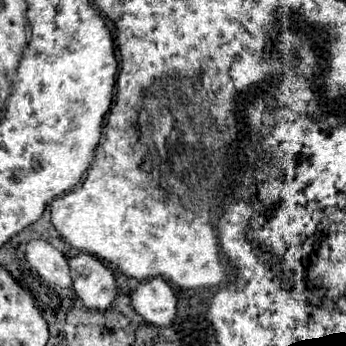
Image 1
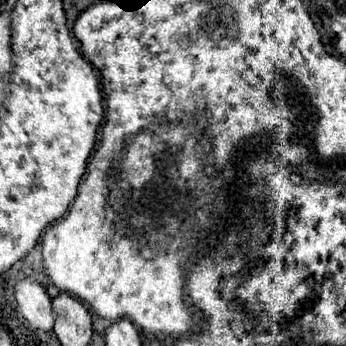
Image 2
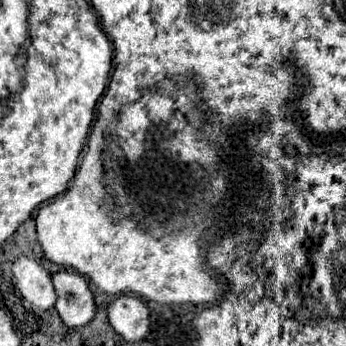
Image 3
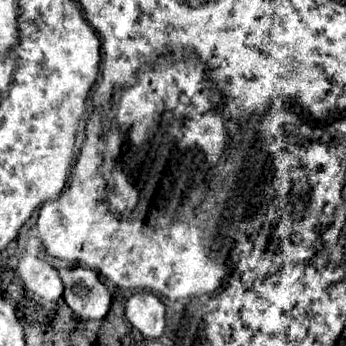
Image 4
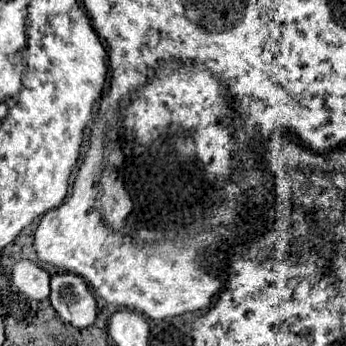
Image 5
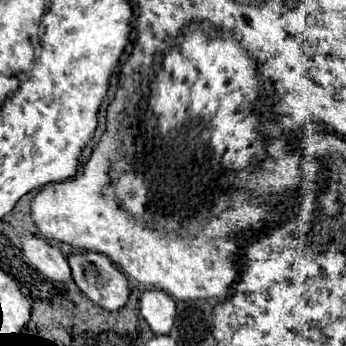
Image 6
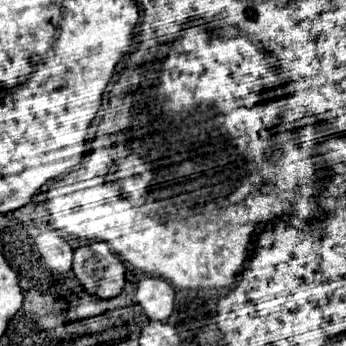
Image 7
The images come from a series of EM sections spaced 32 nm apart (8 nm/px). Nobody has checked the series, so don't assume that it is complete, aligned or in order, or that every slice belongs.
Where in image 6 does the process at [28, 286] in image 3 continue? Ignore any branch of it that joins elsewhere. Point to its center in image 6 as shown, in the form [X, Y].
[45, 259]

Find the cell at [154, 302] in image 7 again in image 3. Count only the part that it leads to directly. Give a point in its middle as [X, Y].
[126, 314]

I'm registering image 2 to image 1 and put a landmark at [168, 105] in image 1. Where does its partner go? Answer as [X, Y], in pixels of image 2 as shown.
[154, 154]

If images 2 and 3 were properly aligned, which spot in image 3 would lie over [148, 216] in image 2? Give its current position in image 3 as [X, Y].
[153, 194]

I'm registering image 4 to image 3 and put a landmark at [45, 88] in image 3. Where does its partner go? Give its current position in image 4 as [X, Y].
[33, 84]

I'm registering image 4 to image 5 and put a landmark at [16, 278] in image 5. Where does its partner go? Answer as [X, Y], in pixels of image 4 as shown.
[27, 280]

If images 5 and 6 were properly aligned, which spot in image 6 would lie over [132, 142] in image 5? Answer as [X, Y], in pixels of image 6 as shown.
[151, 132]

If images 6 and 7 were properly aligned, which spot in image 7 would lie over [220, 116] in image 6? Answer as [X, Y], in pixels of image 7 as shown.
[229, 103]

